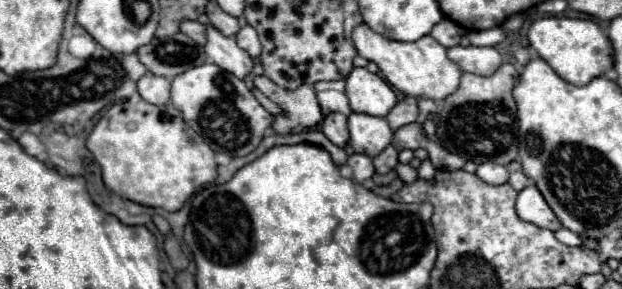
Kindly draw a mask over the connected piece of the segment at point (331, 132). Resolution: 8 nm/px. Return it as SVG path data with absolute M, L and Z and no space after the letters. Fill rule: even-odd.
M339 112L327 114L325 120L321 122L321 130L339 148L343 148L349 142L349 128L347 128L347 116L345 114L339 114Z

